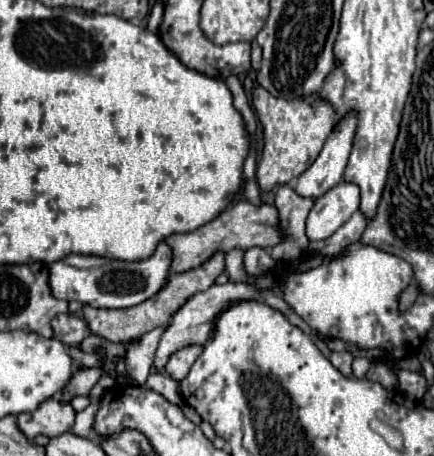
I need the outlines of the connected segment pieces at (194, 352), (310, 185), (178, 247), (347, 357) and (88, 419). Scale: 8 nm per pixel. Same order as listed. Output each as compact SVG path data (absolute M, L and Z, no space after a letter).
M190 345L190 347L184 347L184 349L176 351L176 353L168 359L168 363L166 363L166 373L168 373L174 381L182 381L182 379L188 375L192 363L196 361L196 357L198 357L200 353L202 353L202 347L200 347L200 345Z
M356 111L340 117L326 137L316 161L298 177L296 191L304 197L320 197L344 177L358 117Z
M238 201L226 211L222 211L214 221L190 231L190 233L176 233L166 239L166 243L174 251L174 261L172 261L172 273L184 273L188 269L196 269L202 263L206 263L214 253L222 251L228 253L232 249L242 249L248 251L252 247L274 247L280 241L284 241L284 233L280 229L280 217L276 213L274 205L262 203L254 205L250 201Z
M334 351L334 353L332 353L332 357L330 357L332 365L334 365L334 367L344 375L344 377L354 377L354 375L352 375L352 369L350 369L352 359L354 359L354 355L352 355L350 351L342 351L342 353Z
M92 401L84 411L76 413L76 423L74 423L74 429L72 429L76 435L86 437L86 435L92 431L96 409L98 409L98 401Z

